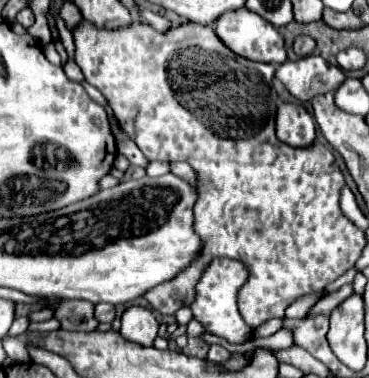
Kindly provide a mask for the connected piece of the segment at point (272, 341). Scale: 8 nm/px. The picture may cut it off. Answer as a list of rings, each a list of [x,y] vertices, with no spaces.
[[[285,327],[285,329],[281,329],[281,331],[277,331],[275,335],[267,337],[267,339],[255,339],[255,341],[257,341],[255,345],[259,345],[259,347],[269,347],[269,349],[287,349],[287,347],[293,345],[293,333]]]

